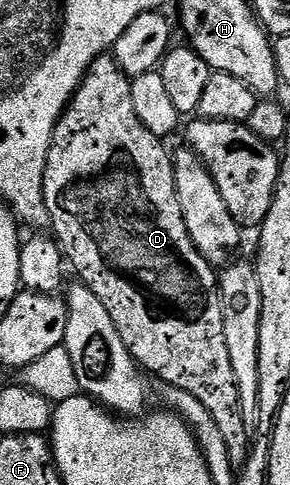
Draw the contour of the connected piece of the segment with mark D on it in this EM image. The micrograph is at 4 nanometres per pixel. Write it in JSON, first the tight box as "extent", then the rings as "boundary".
{"extent":[42,55,252,468],"boundary":[[[113,55],[98,56],[89,71],[86,72],[86,77],[82,80],[78,91],[75,92],[73,100],[67,104],[66,111],[63,112],[61,119],[54,127],[54,137],[50,143],[50,154],[42,183],[46,205],[50,211],[52,232],[58,243],[62,245],[63,253],[73,275],[75,272],[78,275],[75,277],[85,284],[88,290],[92,290],[92,294],[96,294],[96,298],[100,298],[100,302],[104,302],[104,310],[108,310],[108,314],[112,314],[112,322],[116,322],[116,330],[120,334],[120,338],[124,339],[124,344],[134,360],[149,375],[154,374],[164,381],[167,387],[186,390],[188,394],[195,395],[200,402],[203,402],[215,419],[220,434],[224,437],[231,464],[235,468],[241,468],[246,465],[250,455],[252,436],[244,424],[238,384],[232,368],[226,334],[224,334],[224,310],[218,289],[219,273],[216,271],[215,265],[209,264],[200,254],[200,250],[192,242],[192,234],[188,234],[188,226],[184,222],[184,210],[180,210],[180,198],[176,194],[174,161],[171,153],[169,151],[166,153],[166,148],[162,145],[165,143],[159,137],[153,136],[144,126],[144,122],[140,122],[140,118],[136,114],[136,106],[132,106],[131,83],[131,77],[122,73],[122,68],[114,61]]]}

